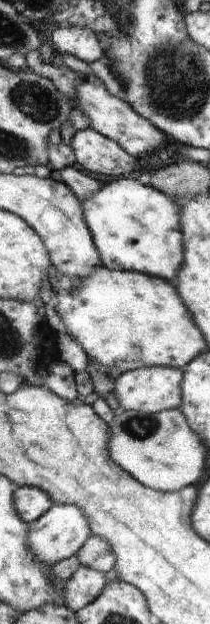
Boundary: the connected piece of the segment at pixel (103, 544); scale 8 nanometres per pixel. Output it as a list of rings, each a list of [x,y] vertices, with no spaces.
[[[91,535],[81,546],[77,558],[79,558],[81,566],[87,566],[87,568],[103,572],[103,574],[113,570],[115,566],[115,555],[109,542],[95,535]]]

